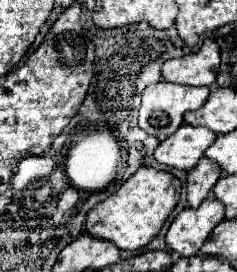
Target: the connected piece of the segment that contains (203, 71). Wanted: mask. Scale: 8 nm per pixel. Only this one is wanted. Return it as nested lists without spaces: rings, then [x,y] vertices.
[[[206,38],[198,52],[172,58],[162,66],[166,82],[188,86],[210,86],[216,82],[220,68],[220,48],[212,38]]]

